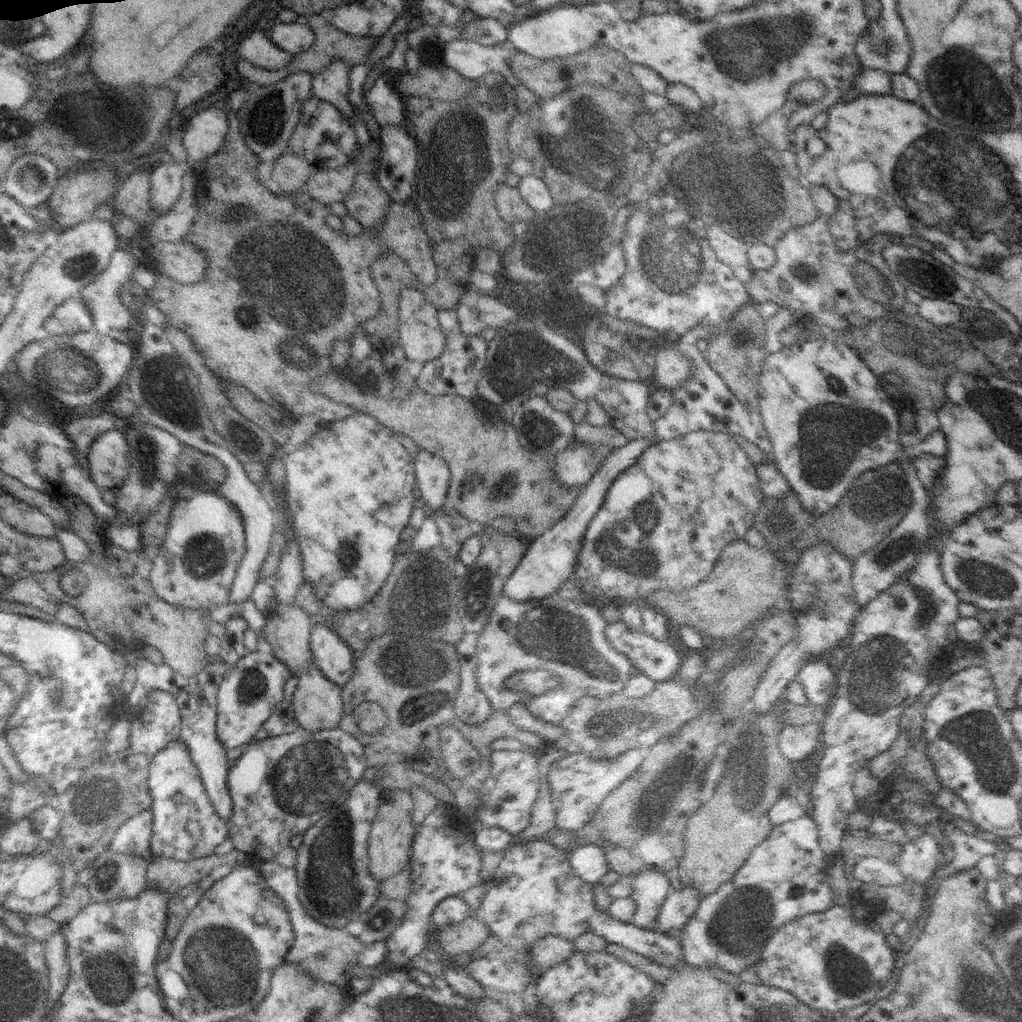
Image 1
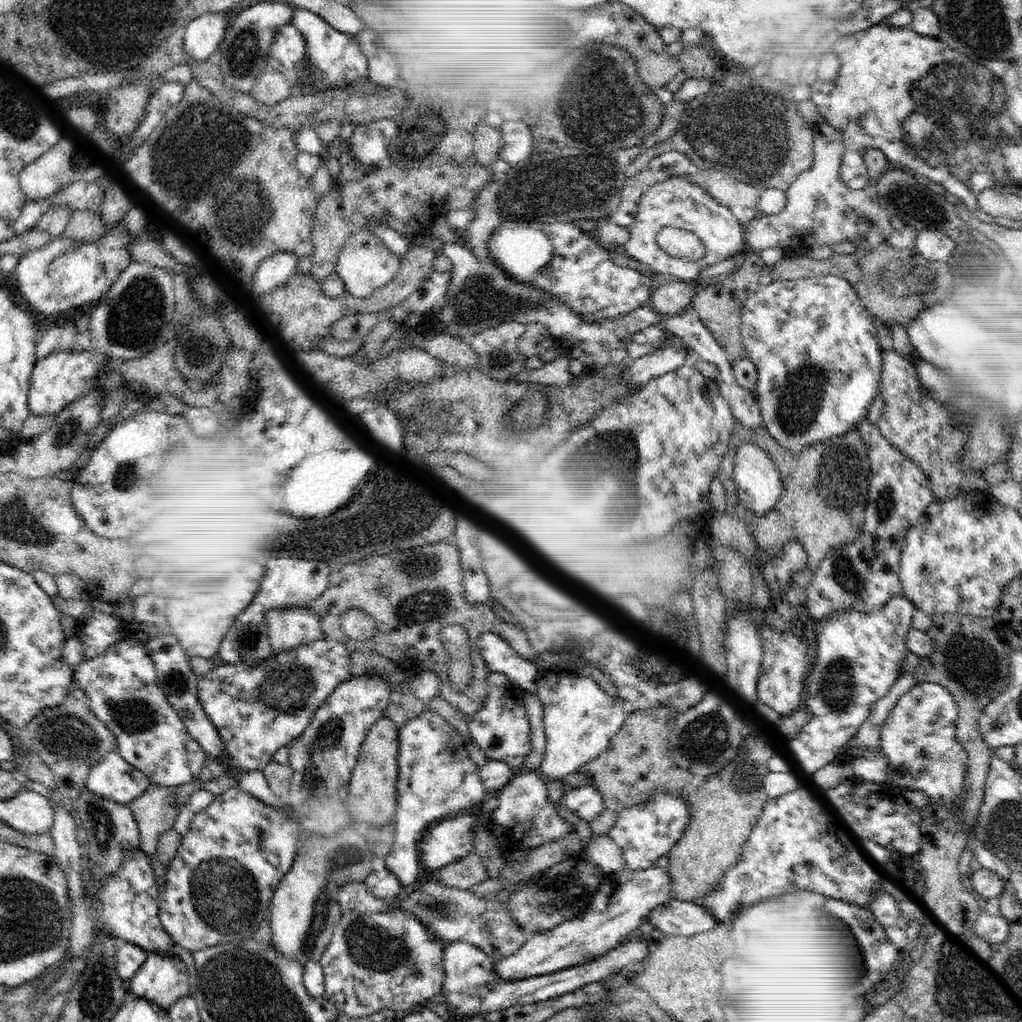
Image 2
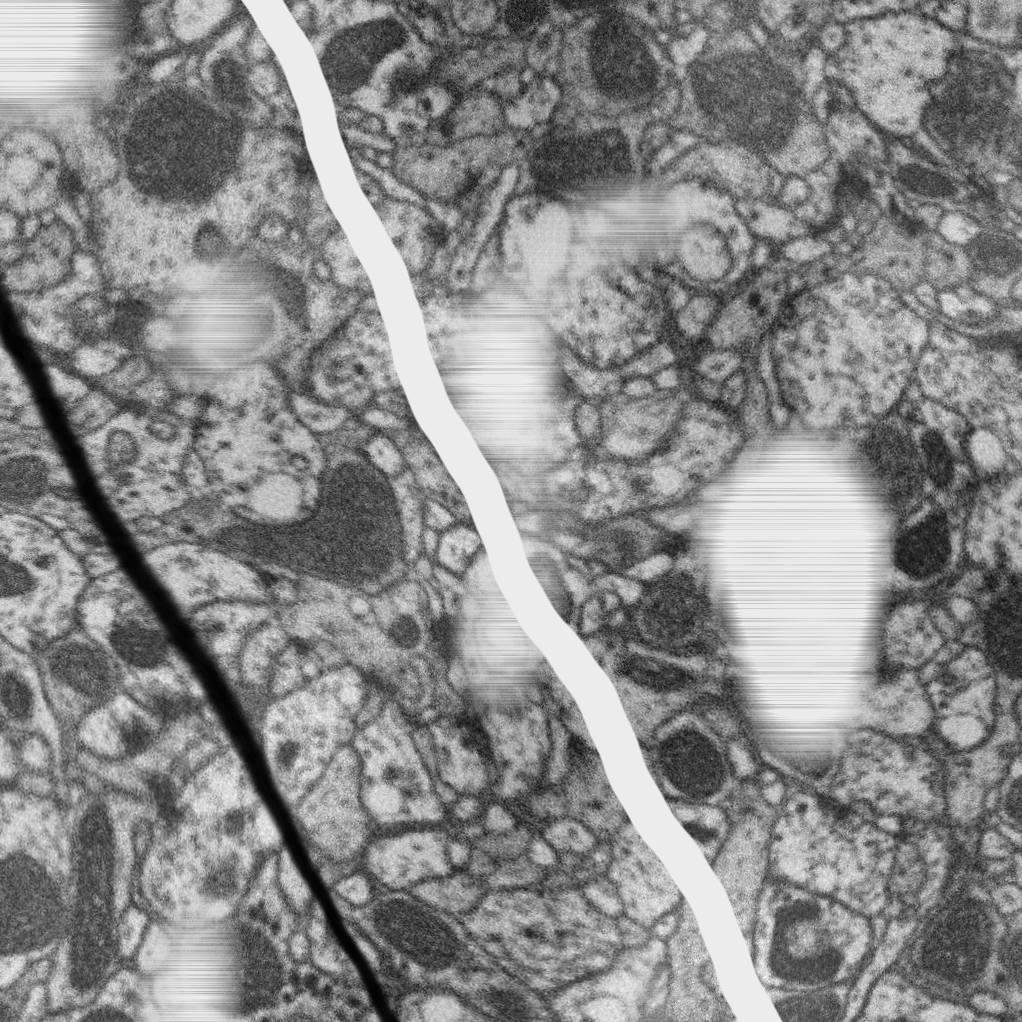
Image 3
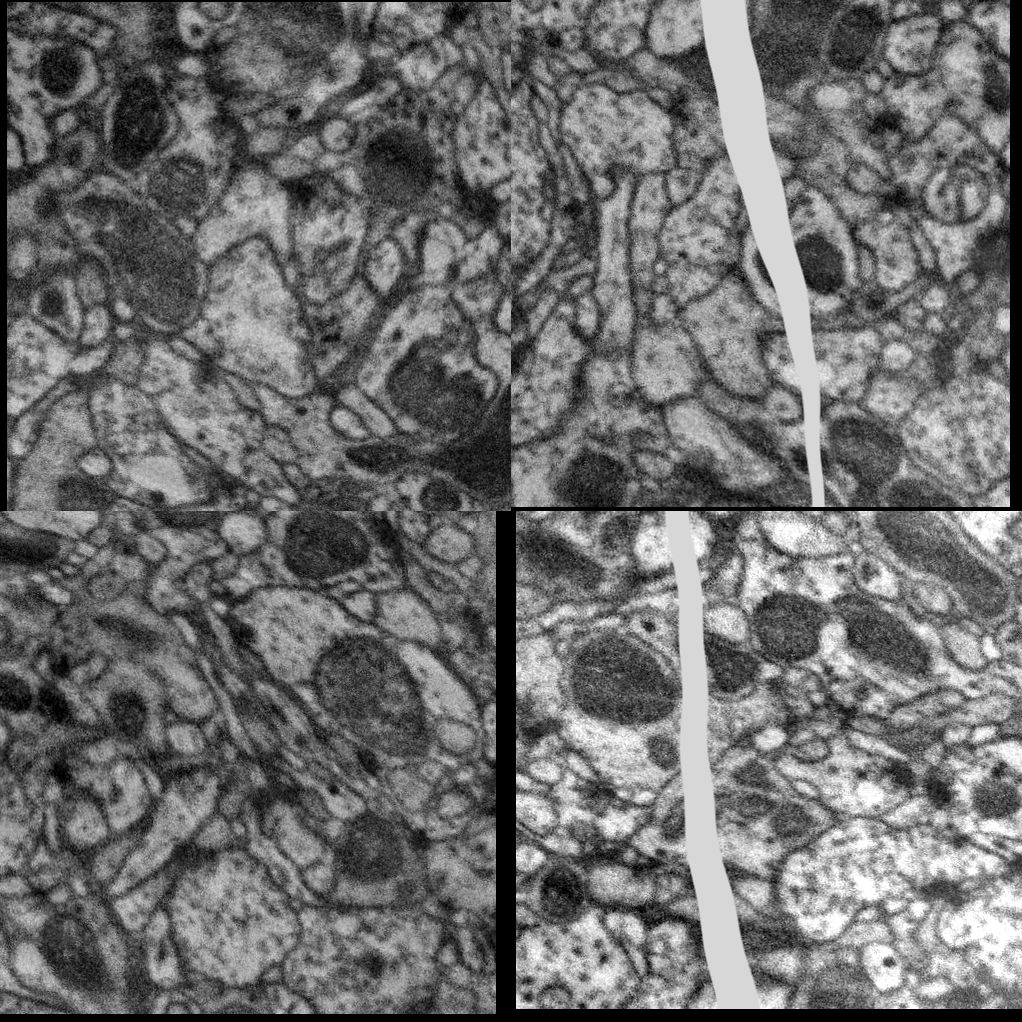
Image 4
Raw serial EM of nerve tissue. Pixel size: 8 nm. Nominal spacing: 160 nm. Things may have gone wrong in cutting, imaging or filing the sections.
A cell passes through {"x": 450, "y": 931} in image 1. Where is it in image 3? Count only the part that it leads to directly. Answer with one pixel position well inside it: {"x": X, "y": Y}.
{"x": 452, "y": 896}

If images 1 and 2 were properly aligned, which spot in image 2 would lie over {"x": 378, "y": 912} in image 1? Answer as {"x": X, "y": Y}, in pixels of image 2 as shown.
{"x": 371, "y": 842}

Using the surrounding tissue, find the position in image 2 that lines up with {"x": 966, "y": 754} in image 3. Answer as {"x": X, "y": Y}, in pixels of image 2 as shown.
{"x": 934, "y": 787}

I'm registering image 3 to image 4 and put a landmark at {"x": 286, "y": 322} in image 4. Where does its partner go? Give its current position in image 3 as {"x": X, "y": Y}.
{"x": 922, "y": 761}

